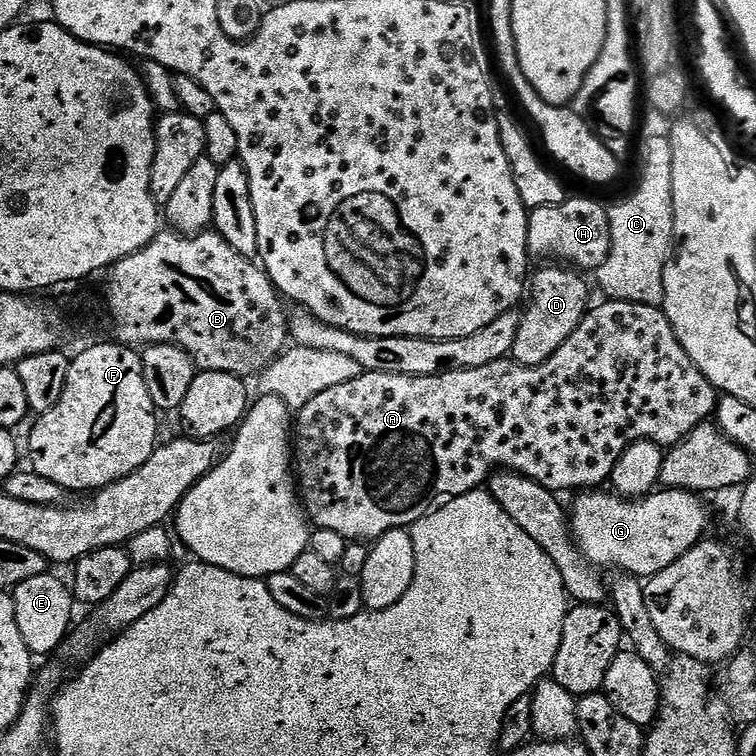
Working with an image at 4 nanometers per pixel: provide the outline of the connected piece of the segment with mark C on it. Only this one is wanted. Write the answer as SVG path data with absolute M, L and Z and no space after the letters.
M667 135L648 136L640 144L640 185L625 200L607 205L610 218L610 254L606 262L597 268L594 279L600 283L603 294L610 300L638 302L639 304L664 303L664 267L674 252L674 206L672 205L672 175L674 174L674 154L672 142Z

